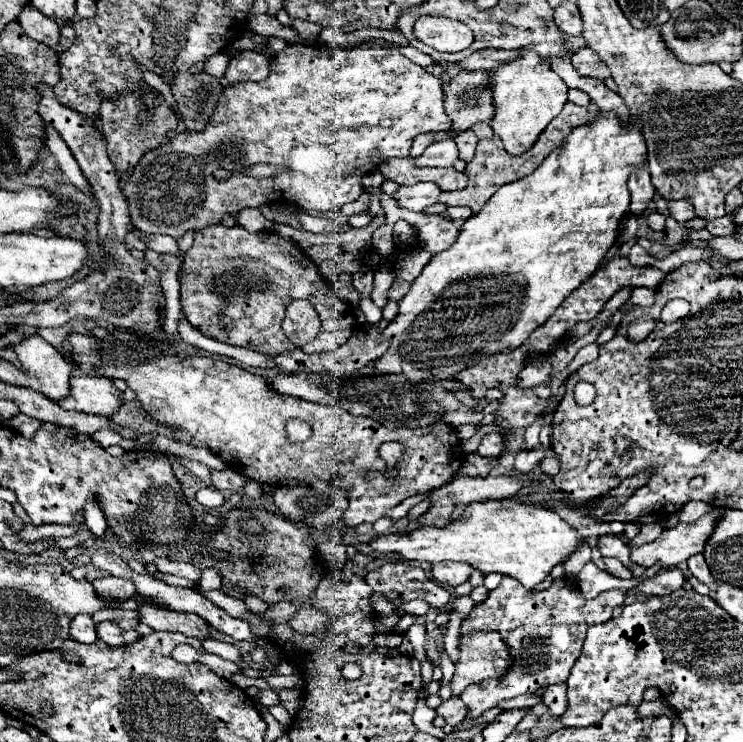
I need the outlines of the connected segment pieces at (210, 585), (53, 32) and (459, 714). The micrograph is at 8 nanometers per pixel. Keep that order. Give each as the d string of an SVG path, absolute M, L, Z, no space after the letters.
M207 568L202 571L199 584L203 590L209 591L220 589L222 586L222 578L216 568Z
M26 6L18 16L18 22L22 22L24 32L38 42L56 46L60 40L60 26L52 18L42 16L42 12L38 12L34 6Z
M450 698L450 700L442 702L442 704L436 708L436 714L442 716L450 726L458 726L458 724L462 722L462 718L466 716L466 706L462 704L460 698L458 698L458 700Z

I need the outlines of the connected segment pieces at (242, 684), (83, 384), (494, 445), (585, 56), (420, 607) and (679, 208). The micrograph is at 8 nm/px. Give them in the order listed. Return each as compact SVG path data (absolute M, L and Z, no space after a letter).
M234 674L234 676L230 678L230 682L234 682L234 684L236 684L238 688L242 688L242 690L246 690L248 686L258 686L258 688L270 688L266 680L262 680L262 678L248 678L248 676L244 676L244 674Z
M82 376L70 378L70 396L60 400L66 410L76 410L96 416L114 416L122 406L122 394L114 388L110 378Z
M492 432L492 434L486 434L478 446L478 454L480 456L500 456L502 454L502 446L504 444L504 438L500 432Z
M580 48L578 52L574 52L572 64L578 68L582 76L592 76L598 80L606 80L610 76L610 70L606 68L606 64L602 64L598 54L590 48Z
M412 600L406 604L403 604L402 606L399 606L398 610L402 614L423 616L427 613L429 608L430 606L423 600Z
M680 198L680 200L668 200L668 212L670 216L678 222L678 224L688 224L692 222L694 218L698 218L694 214L694 206L692 206L692 200L690 198Z

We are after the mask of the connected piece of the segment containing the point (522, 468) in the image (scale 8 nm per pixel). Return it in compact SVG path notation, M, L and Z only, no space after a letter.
M534 448L534 450L520 450L516 454L516 470L520 474L530 474L532 468L536 464L540 464L542 460L542 450L540 448Z

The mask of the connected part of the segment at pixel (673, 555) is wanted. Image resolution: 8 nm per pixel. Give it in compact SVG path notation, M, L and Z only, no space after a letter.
M714 508L712 514L692 524L678 522L674 528L666 528L660 534L660 538L656 538L654 542L644 546L632 546L630 560L644 568L650 568L658 562L662 570L674 568L676 564L702 552L706 544L706 536L710 536L714 528L714 520L718 520L718 514L722 514L722 508Z

